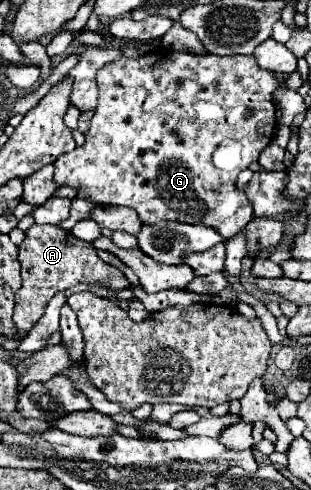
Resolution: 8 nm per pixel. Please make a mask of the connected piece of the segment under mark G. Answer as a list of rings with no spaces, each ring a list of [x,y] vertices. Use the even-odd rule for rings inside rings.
[[[156,51],[150,55],[144,55],[140,59],[116,59],[108,65],[104,65],[98,73],[98,109],[90,121],[90,131],[86,133],[86,143],[66,155],[60,155],[54,163],[56,173],[54,181],[58,185],[70,185],[78,191],[78,197],[90,199],[96,205],[124,205],[138,213],[140,221],[144,223],[156,223],[162,219],[168,221],[182,221],[182,223],[200,223],[216,229],[224,241],[230,241],[234,235],[238,235],[244,225],[252,219],[252,205],[246,199],[244,191],[236,187],[236,177],[242,169],[246,169],[250,163],[258,161],[258,155],[264,147],[270,145],[276,129],[276,107],[272,105],[272,93],[276,91],[278,79],[272,71],[260,69],[254,55],[232,55],[232,57],[220,57],[220,55],[194,55],[194,53],[182,53],[182,51]]]

